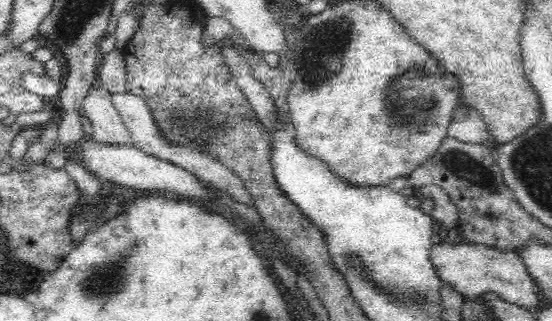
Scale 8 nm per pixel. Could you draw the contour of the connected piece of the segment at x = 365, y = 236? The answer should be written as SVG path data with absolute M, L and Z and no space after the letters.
M289 122L275 139L274 166L276 179L287 196L327 232L329 255L336 259L338 264L341 262L340 256L345 252L358 252L366 259L367 267L371 267L371 275L375 275L379 283L399 286L403 291L427 291L427 295L439 295L440 280L434 274L429 253L432 246L430 233L434 221L432 216L423 213L420 207L412 207L402 192L393 191L388 186L360 190L340 185L324 166L320 166L320 162L312 162L310 158L304 158L304 154L296 150L296 146L292 145Z

